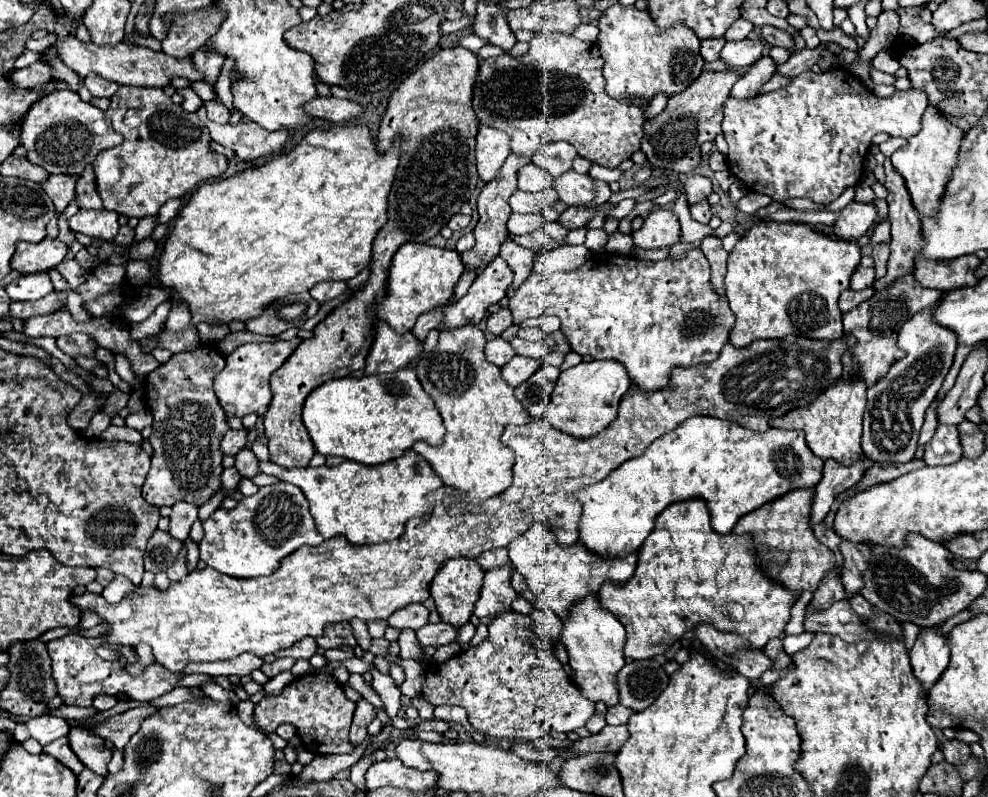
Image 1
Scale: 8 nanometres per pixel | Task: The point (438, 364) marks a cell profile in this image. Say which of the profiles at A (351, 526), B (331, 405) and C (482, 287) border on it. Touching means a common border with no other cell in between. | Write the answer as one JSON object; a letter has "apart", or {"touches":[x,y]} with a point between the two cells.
{"A":{"touches":[430,466]},"B":{"touches":[438,413]},"C":{"touches":[458,327]}}

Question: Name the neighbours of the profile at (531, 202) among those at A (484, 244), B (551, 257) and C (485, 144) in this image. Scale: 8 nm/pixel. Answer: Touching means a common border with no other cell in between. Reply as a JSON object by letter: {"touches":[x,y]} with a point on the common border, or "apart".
{"A":{"touches":[509,203]},"B":"apart","C":"apart"}

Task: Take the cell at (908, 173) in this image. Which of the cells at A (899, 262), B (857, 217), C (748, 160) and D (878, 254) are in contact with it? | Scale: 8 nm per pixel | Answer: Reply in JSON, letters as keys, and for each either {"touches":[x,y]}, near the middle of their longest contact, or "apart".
{"A":{"touches":[905,186]},"B":"apart","C":{"touches":[921,123]},"D":"apart"}

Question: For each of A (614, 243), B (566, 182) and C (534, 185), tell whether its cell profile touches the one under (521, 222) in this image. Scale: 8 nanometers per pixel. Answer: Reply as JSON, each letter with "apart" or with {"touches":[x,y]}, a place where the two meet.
{"A":"apart","B":"apart","C":"apart"}

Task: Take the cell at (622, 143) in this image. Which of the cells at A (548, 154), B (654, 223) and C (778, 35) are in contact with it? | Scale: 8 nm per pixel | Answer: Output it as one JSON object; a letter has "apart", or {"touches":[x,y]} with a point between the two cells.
{"A":{"touches":[556,141]},"B":"apart","C":"apart"}

